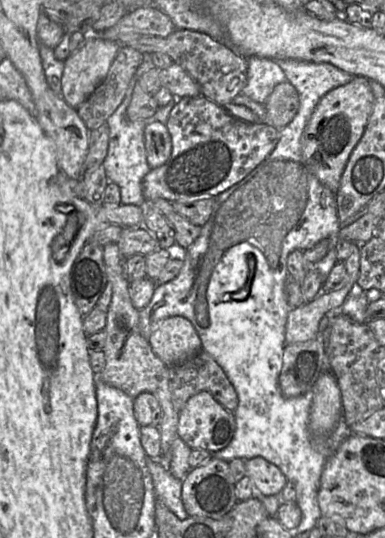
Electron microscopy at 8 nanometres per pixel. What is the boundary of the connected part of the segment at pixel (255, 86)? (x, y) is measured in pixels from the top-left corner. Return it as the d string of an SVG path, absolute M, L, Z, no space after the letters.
M258 56L249 57L247 83L241 93L263 104L274 87L285 81L286 75L275 60Z

